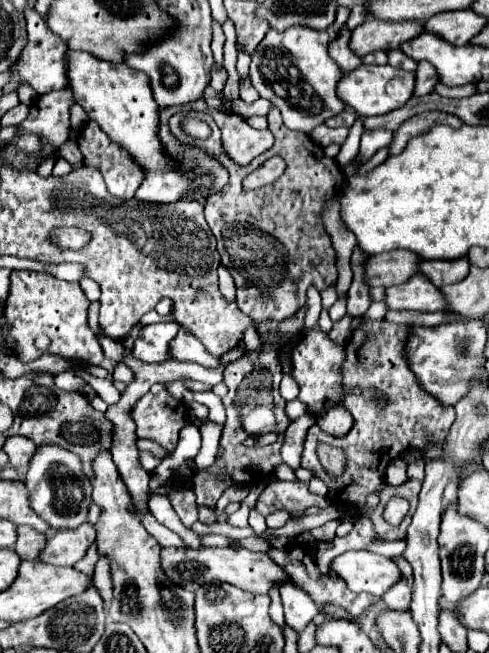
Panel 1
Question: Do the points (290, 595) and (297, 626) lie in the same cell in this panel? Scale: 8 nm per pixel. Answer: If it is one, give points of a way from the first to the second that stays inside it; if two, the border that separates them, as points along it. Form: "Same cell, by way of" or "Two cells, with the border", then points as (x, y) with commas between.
Same cell, by way of (304, 617)

